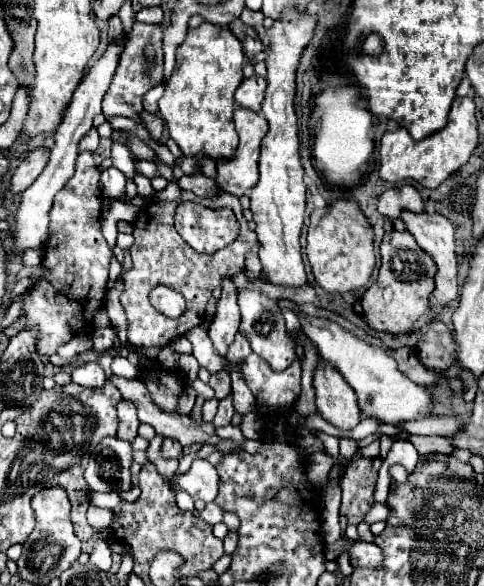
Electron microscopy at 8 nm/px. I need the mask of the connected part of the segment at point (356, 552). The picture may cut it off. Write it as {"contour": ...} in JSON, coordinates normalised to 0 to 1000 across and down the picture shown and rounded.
{"contour":[[[738,925],[721,939],[721,949],[725,949],[729,969],[742,966],[742,969],[775,973],[791,966],[791,939],[775,925]]]}

